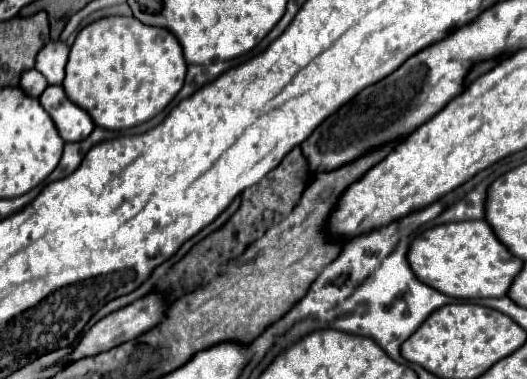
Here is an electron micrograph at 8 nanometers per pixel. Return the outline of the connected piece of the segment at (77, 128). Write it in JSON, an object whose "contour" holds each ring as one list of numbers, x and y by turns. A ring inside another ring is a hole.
{"contour":[[48,86,40,96,40,104,52,116,64,142,82,142,96,128,88,112,68,100,62,86]]}

